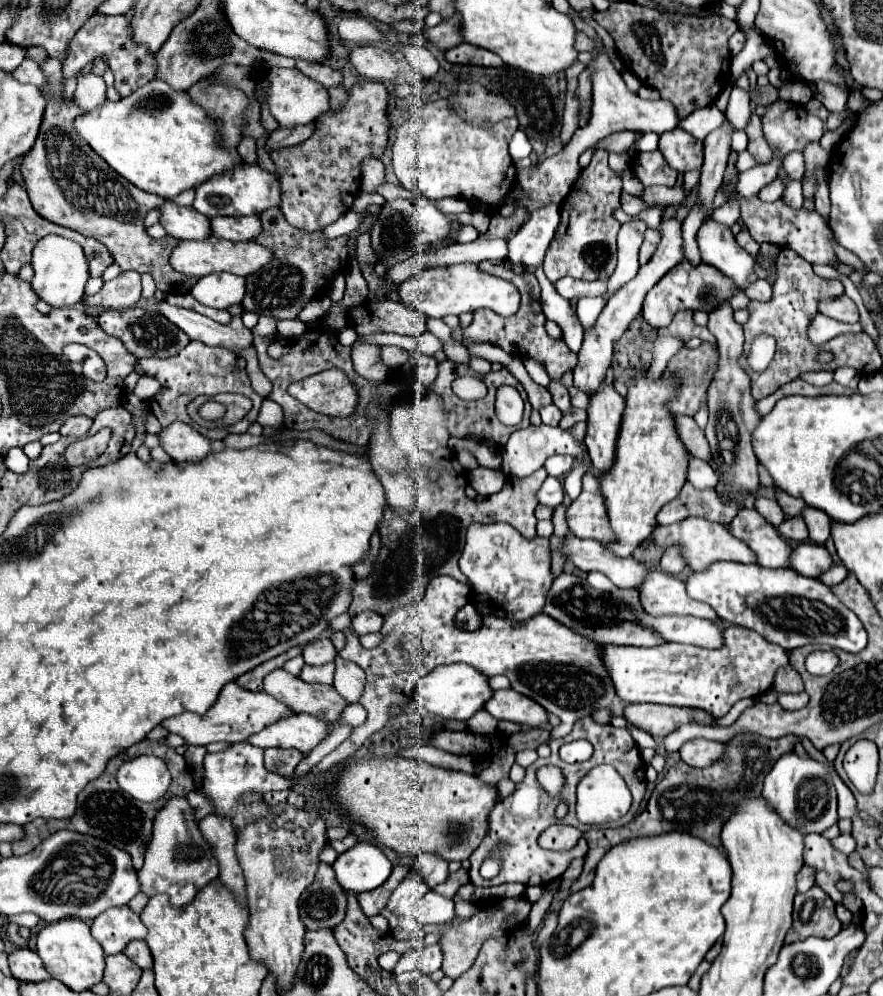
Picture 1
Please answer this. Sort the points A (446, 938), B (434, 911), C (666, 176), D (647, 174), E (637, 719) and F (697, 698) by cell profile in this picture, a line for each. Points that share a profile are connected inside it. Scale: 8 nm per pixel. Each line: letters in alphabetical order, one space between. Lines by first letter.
A
B
C D
E
F

